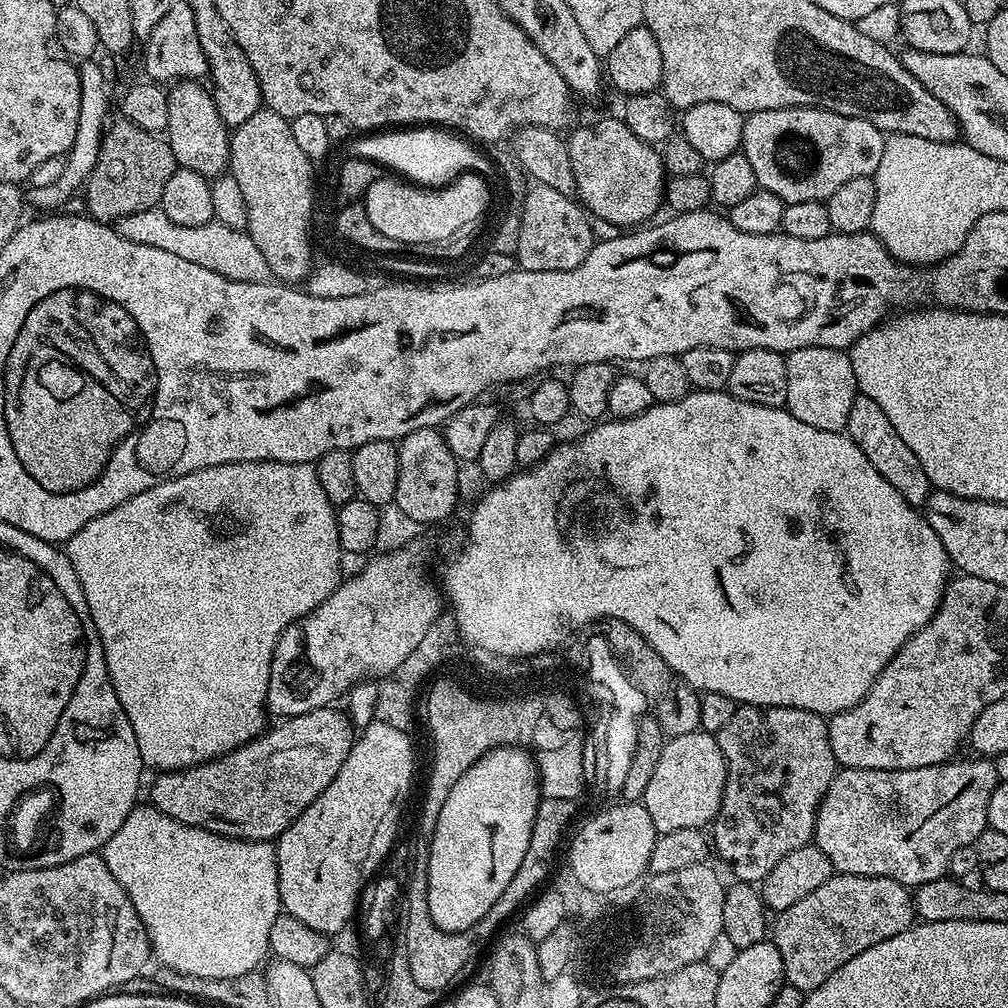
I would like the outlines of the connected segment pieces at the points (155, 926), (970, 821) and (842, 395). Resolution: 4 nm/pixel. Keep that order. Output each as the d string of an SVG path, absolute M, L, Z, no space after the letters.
M144 802L130 810L114 838L104 844L102 855L110 874L118 878L134 910L138 910L155 959L157 956L163 967L194 978L238 978L238 974L255 972L265 963L270 926L282 912L275 843L235 840L198 826L186 826L186 822L178 822Z
M960 759L914 770L840 768L816 811L816 848L830 858L837 873L846 876L885 876L909 886L945 879L954 850L975 844L978 834L988 827L990 794L994 794L998 783L991 759Z
M810 346L786 356L786 407L794 418L814 426L814 430L844 432L850 418L850 406L858 395L854 366L848 352L839 348Z

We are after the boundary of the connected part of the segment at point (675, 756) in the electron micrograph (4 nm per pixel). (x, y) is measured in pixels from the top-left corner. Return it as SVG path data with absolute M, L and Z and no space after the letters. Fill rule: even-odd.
M697 730L665 739L662 758L658 758L658 767L650 777L650 786L646 786L642 797L646 814L650 814L650 822L654 822L657 833L691 828L707 829L720 809L727 773L724 755L713 733Z

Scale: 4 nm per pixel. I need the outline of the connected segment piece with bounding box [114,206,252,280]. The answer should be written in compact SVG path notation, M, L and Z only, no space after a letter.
M157 206L138 214L126 214L126 218L114 221L114 227L118 234L122 234L122 238L130 242L138 242L142 246L158 246L158 250L166 250L178 258L186 258L186 262L194 262L194 266L214 270L228 280L247 279L246 250L252 248L252 237L247 231L234 230L215 218L202 226L178 226L170 222L170 218L166 218L164 211Z

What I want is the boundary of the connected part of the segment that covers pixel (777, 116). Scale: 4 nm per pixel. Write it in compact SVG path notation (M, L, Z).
M779 108L778 110L753 112L745 119L742 151L746 158L750 158L750 166L754 166L754 178L757 185L770 190L774 194L778 194L778 198L782 198L785 204L814 202L815 200L827 202L830 194L834 194L834 190L838 190L838 186L842 186L845 182L850 182L853 178L862 178L863 176L875 177L878 170L878 162L882 162L882 150L884 149L885 139L885 133L881 132L878 126L874 126L862 118L850 118L849 116L834 114L830 110L822 110L821 108Z

